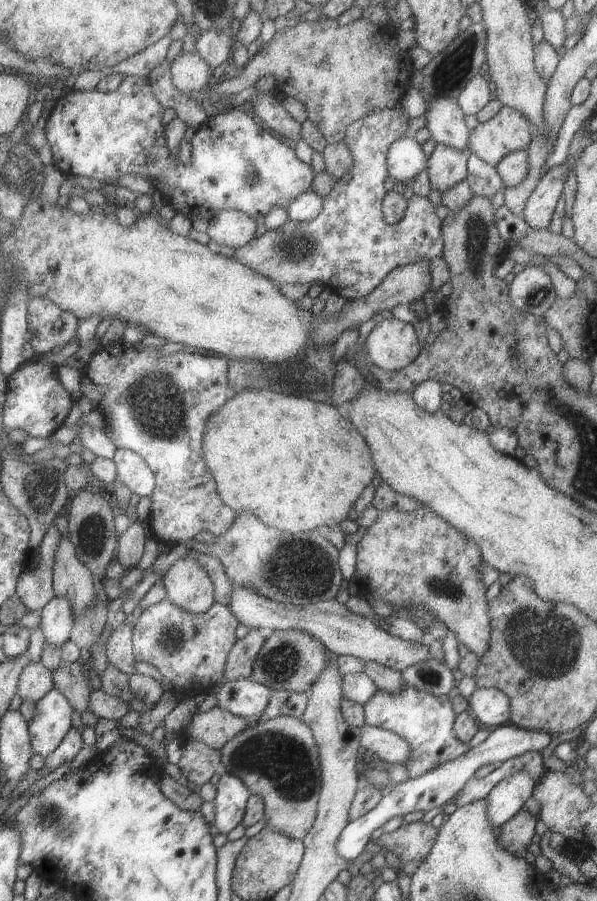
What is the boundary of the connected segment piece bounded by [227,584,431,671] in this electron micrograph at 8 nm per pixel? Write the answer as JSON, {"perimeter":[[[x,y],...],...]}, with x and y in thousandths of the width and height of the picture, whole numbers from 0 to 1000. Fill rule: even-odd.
{"perimeter":[[[389,649],[380,675],[387,681],[417,699],[452,697],[454,699],[497,698],[514,701],[546,719],[548,724],[563,727],[588,727],[608,734],[628,734],[663,745],[673,745],[690,737],[719,733],[719,721],[709,714],[685,713],[658,706],[637,698],[621,686],[588,680],[561,663],[536,667],[533,671],[486,671],[462,669],[454,665],[427,659],[420,653],[407,649]]]}

